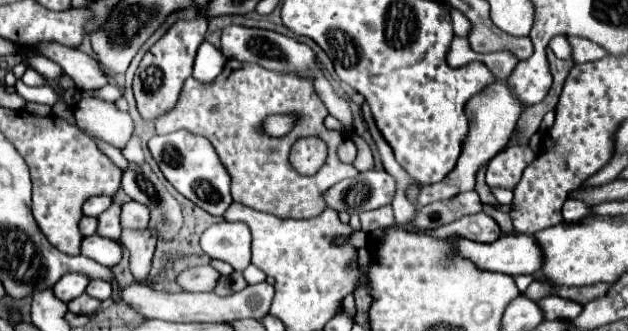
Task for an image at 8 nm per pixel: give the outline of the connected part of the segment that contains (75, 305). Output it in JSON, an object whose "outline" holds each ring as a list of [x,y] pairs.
{"outline":[[[83,293],[83,295],[79,295],[77,299],[69,301],[67,305],[69,305],[69,311],[73,311],[73,313],[79,313],[79,315],[93,315],[93,313],[99,309],[101,301],[95,299],[95,297],[91,297],[91,295],[87,295],[87,293]]]}

